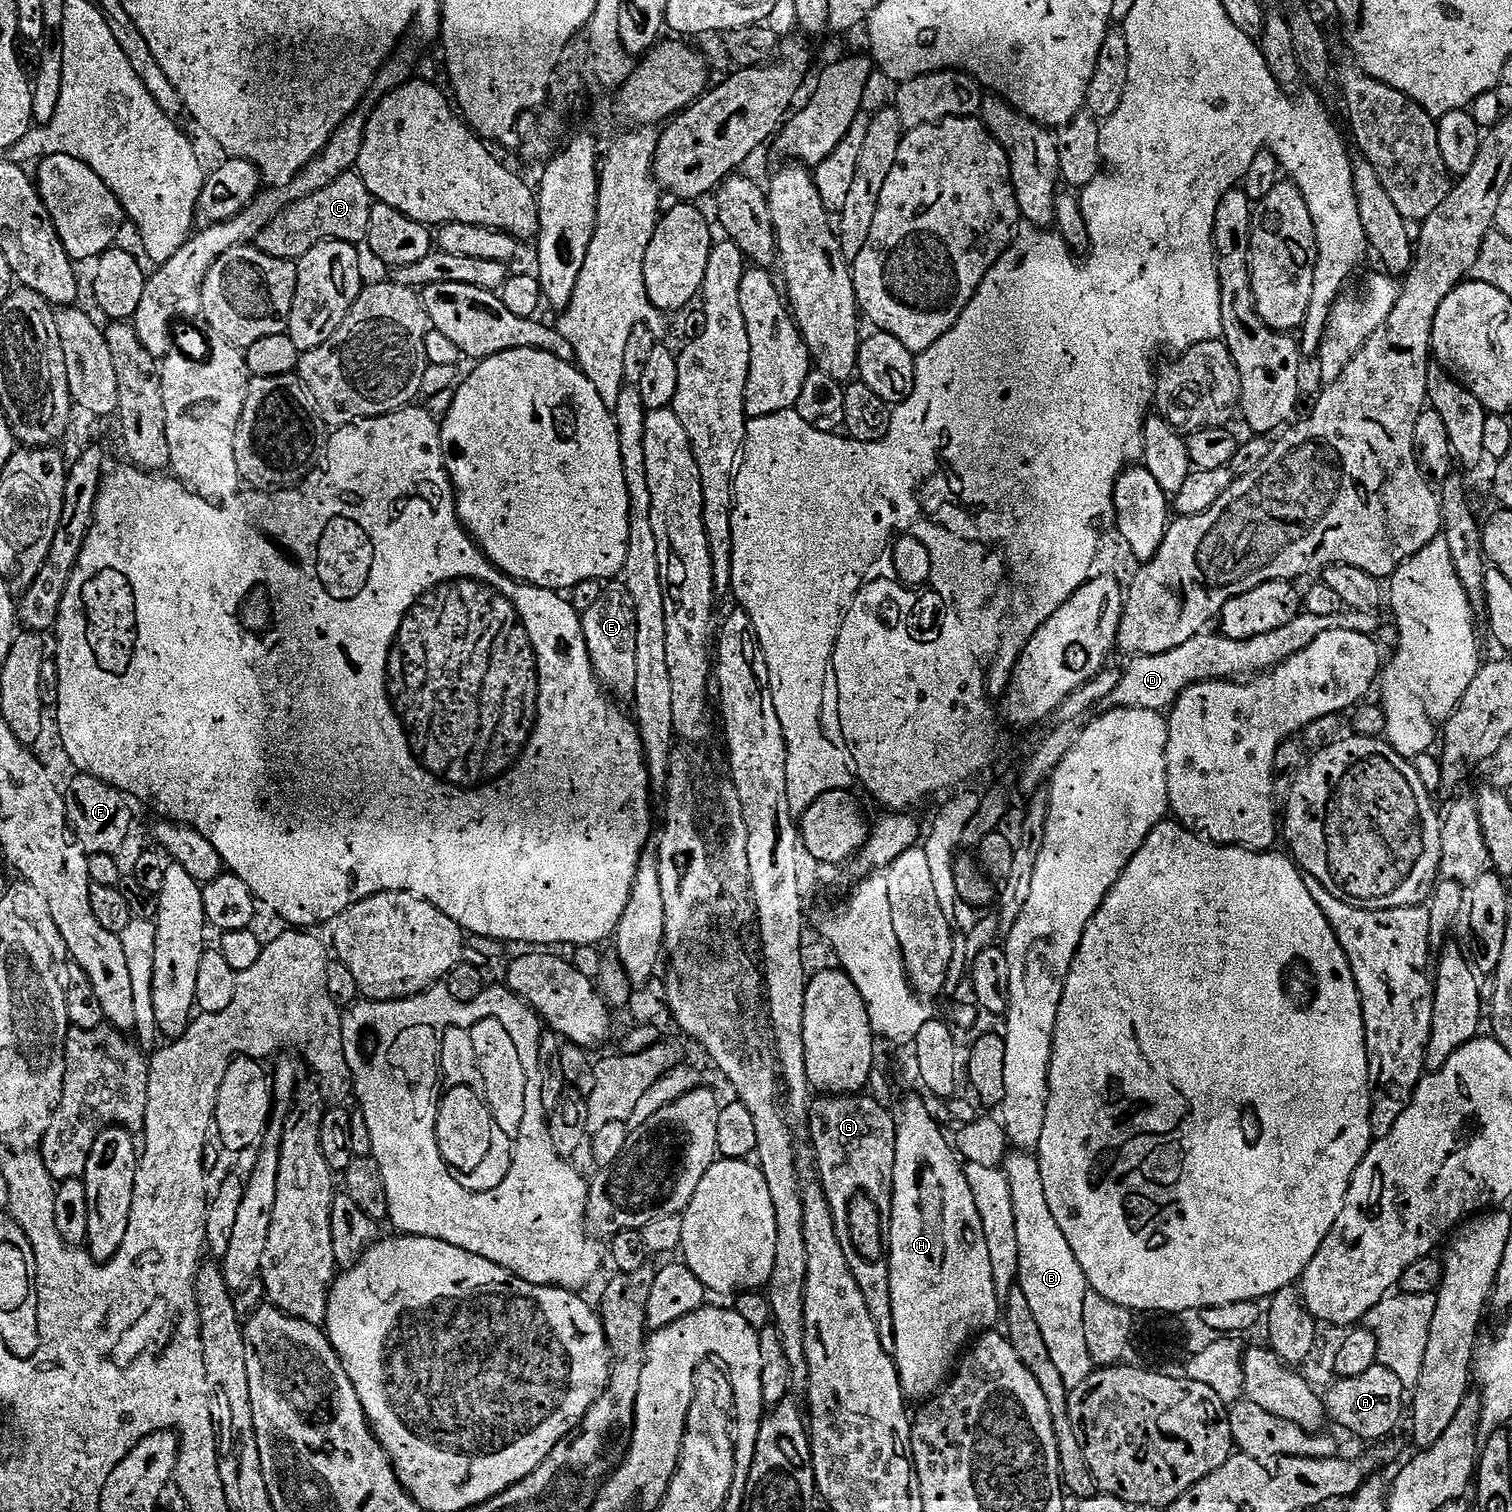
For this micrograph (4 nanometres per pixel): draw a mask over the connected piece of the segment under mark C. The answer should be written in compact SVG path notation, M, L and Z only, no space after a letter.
M359 171L347 172L330 182L330 186L322 186L322 190L294 200L283 208L266 226L266 230L258 234L255 247L262 249L267 256L300 262L307 252L315 253L325 242L339 242L344 246L363 245L370 230L373 203L370 190L366 190L366 182L362 182Z

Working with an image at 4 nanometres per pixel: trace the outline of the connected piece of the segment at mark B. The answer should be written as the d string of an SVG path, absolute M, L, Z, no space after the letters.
M1012 1150L1004 1157L1002 1169L1009 1179L1014 1206L1014 1226L1018 1232L1018 1287L1026 1294L1026 1302L1030 1302L1030 1311L1034 1313L1038 1322L1038 1330L1042 1330L1046 1350L1050 1350L1050 1358L1054 1362L1055 1375L1060 1377L1060 1382L1065 1388L1079 1389L1087 1383L1094 1371L1090 1349L1086 1346L1084 1325L1084 1303L1086 1294L1090 1291L1088 1279L1086 1274L1082 1274L1082 1266L1078 1266L1078 1258L1074 1258L1074 1250L1070 1250L1070 1242L1066 1242L1066 1234L1062 1234L1062 1226L1058 1226L1058 1222L1054 1222L1054 1214L1050 1214L1050 1202L1046 1202L1046 1186L1042 1186L1039 1159L1031 1151Z

